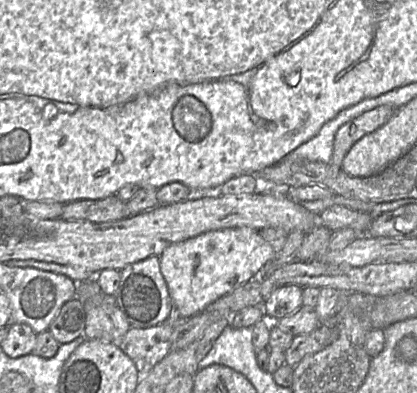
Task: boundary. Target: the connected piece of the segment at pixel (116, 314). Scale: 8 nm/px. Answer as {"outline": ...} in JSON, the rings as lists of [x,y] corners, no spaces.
{"outline":[[[97,275],[77,282],[77,295],[86,313],[86,339],[112,342],[118,346],[121,339],[131,328],[128,320],[117,305],[115,296],[106,294],[97,281]]]}

